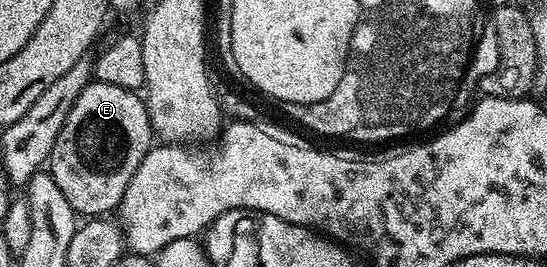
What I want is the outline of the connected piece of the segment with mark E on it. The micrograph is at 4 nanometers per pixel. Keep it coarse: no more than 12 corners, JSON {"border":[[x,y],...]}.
{"border":[[94,80],[48,171],[76,215],[117,211],[151,145],[135,91]]}

